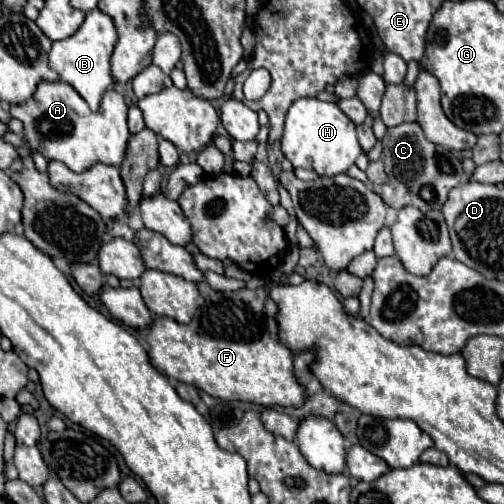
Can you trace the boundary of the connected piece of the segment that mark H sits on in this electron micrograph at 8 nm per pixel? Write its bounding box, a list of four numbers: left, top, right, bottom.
[281,98,361,176]

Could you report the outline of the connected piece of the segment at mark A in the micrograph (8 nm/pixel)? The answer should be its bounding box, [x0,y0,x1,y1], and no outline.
[11,80,129,172]

